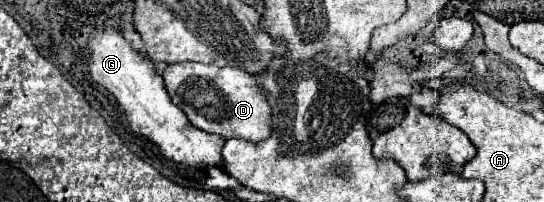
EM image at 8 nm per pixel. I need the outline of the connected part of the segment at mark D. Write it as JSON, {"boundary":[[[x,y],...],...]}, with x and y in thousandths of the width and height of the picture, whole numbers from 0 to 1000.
{"boundary":[[[329,307],[329,317],[311,317],[300,356],[300,406],[303,436],[311,436],[311,475],[314,495],[344,564],[347,604],[366,634],[377,644],[384,663],[403,663],[414,693],[421,683],[450,683],[461,703],[480,703],[494,673],[494,584],[498,584],[498,545],[491,515],[491,485],[476,455],[469,386],[461,366],[454,366],[443,337],[428,337],[428,327],[414,327],[403,337],[395,317],[366,317],[366,307]]]}

